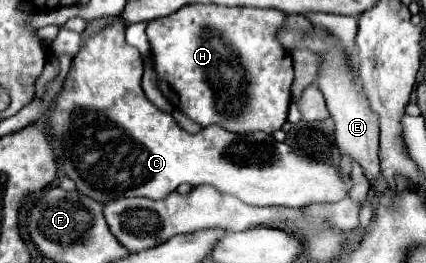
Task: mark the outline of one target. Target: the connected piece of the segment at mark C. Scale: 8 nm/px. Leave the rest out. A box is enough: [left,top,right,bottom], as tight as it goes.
[49,18,347,208]

